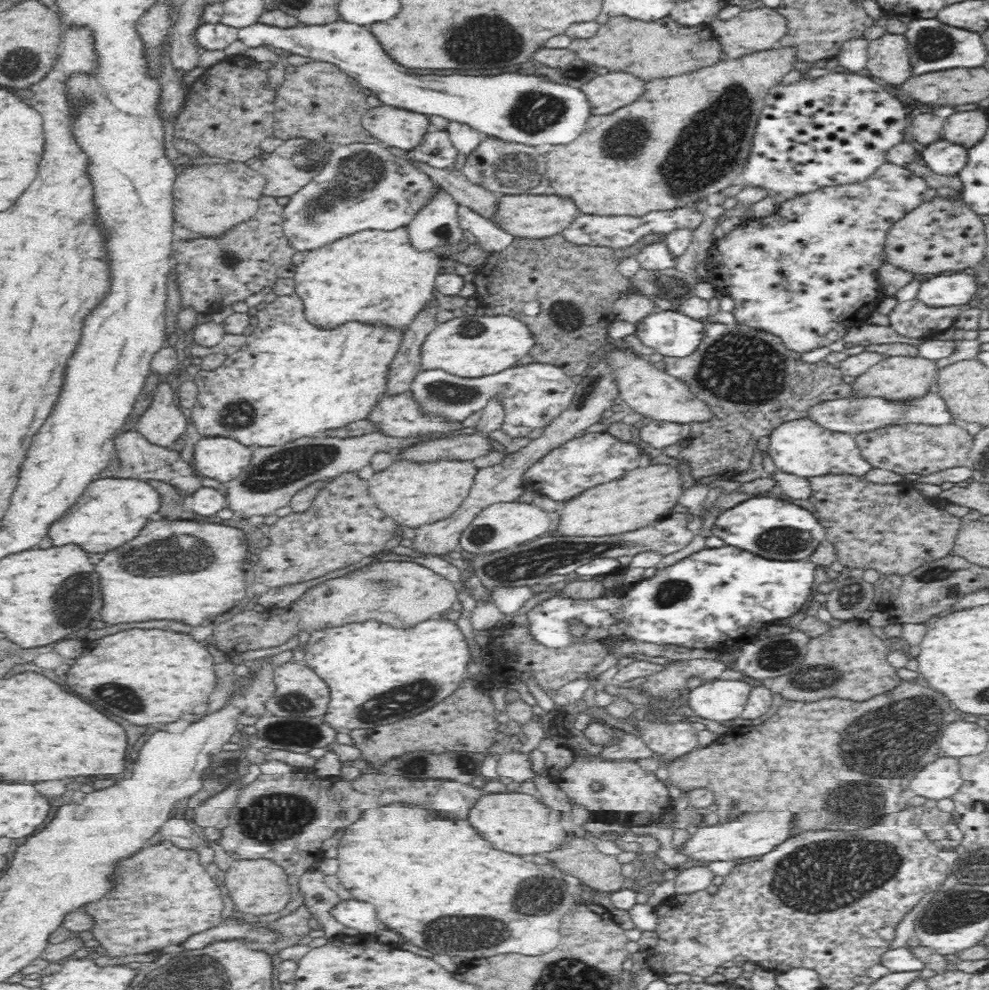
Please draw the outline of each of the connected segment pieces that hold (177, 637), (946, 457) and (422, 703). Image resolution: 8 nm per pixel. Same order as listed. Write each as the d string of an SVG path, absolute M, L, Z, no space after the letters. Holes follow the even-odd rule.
M132 628L104 636L94 644L86 642L82 656L74 660L64 678L68 688L98 712L120 716L136 726L178 720L180 714L192 712L196 704L208 703L217 684L214 660L204 644L188 634L160 628ZM174 704L178 706L176 716Z
M910 424L864 432L855 436L855 444L860 456L871 469L886 469L902 476L920 474L924 477L957 466L971 467L969 450L973 444L973 436L961 424L944 426Z
M444 616L424 620L424 622L420 622L416 626L412 626L412 628L392 628L388 624L370 622L370 620L350 622L344 624L344 626L334 626L332 628L326 627L325 629L318 629L317 631L311 632L307 645L305 646L305 664L330 687L331 699L329 700L328 710L323 716L323 719L337 731L339 728L348 728L351 731L356 729L370 729L376 725L392 724L392 722L402 720L402 718L412 718L412 716L416 716L420 712L426 712L428 708L432 708L435 704L448 698L460 686L464 678L468 676L466 668L468 668L468 662L470 662L470 655L471 649L466 640L466 633L461 630L458 622L454 622Z

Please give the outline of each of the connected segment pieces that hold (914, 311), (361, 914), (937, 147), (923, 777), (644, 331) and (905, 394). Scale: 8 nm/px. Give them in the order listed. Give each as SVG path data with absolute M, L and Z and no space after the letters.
M917 298L910 301L898 301L887 315L890 327L909 340L933 338L949 329L958 316L960 305L928 306Z
M355 899L341 900L331 909L331 916L345 928L356 929L360 933L374 934L382 925L376 920L372 904Z
M942 138L932 144L920 147L925 167L942 176L958 176L969 160L966 147L952 144Z
M938 757L932 764L922 767L910 782L914 795L924 796L927 799L950 798L960 785L960 767L952 757Z
M680 312L652 313L636 326L635 335L658 354L684 358L696 350L704 336L706 320L694 320Z
M920 356L884 357L850 384L852 396L878 396L889 400L909 400L925 396L937 380L936 361Z

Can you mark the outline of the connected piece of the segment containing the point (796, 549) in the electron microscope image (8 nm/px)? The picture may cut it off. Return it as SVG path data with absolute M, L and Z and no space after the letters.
M764 495L726 509L718 516L711 531L725 545L750 550L762 554L762 558L777 561L804 561L826 539L825 527L815 514L788 501Z

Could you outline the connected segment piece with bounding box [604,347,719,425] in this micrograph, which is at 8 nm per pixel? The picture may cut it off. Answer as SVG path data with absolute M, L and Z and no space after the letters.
M615 348L604 354L611 362L613 373L617 375L617 385L624 406L643 415L647 420L674 423L678 425L690 422L717 422L719 419L706 402L696 398L690 389L678 378L670 376L666 371L657 369L642 357L634 355L632 349Z

